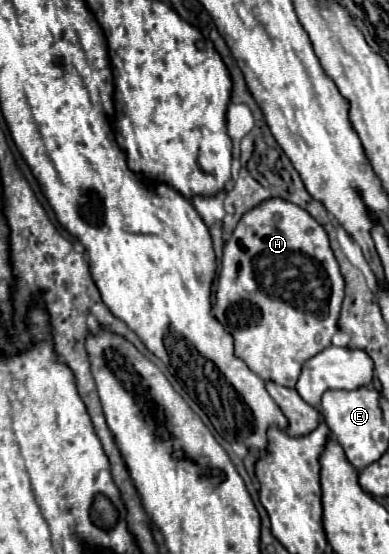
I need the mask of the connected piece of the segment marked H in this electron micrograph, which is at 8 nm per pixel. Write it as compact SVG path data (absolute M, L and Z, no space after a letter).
M270 198L242 216L224 246L214 316L234 336L236 356L242 358L252 372L264 380L294 388L302 364L332 344L330 340L338 330L342 298L344 278L332 254L328 234L306 210L282 198Z

